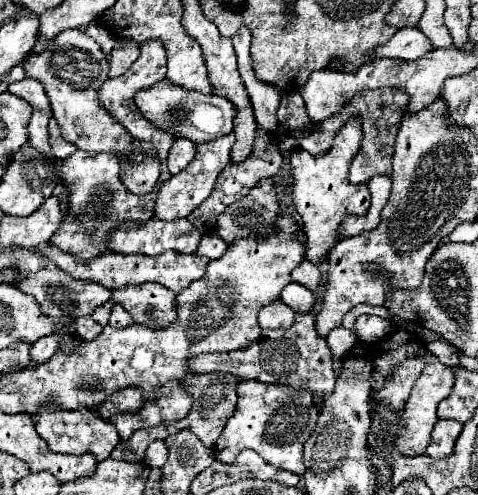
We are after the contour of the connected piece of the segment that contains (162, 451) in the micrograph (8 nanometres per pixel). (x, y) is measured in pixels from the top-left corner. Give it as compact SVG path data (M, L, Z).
M154 440L146 450L144 462L148 462L152 468L162 468L166 464L166 458L168 458L168 448L164 440Z

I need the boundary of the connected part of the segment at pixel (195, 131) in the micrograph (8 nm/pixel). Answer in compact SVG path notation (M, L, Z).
M162 80L160 84L154 84L148 90L142 90L140 94L136 94L136 104L140 108L140 112L156 126L172 132L174 136L184 136L194 140L196 144L202 142L210 142L214 138L220 138L224 134L232 132L232 120L238 112L238 108L218 96L218 94L200 94L200 92L190 92L184 90L168 80Z

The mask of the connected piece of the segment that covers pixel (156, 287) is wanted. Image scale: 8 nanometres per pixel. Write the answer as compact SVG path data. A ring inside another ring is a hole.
M138 284L118 288L114 290L110 302L94 310L92 318L100 326L106 326L114 304L120 304L134 318L136 324L148 326L152 330L168 328L178 316L176 294L172 294L168 288L162 288L160 284Z

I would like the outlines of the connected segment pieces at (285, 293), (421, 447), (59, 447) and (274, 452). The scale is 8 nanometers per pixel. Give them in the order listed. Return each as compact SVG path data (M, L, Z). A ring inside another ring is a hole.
M290 282L282 288L282 294L280 298L290 306L294 308L294 312L308 312L314 308L316 301L315 294L302 286L301 284L296 284L296 282Z
M428 356L426 358L426 366L420 374L420 378L416 380L414 388L412 388L412 394L406 402L406 408L404 408L404 424L406 428L400 430L398 438L396 438L396 444L398 444L398 450L406 456L416 456L416 454L424 454L426 452L426 444L430 442L430 432L434 428L434 424L438 422L436 418L436 408L440 404L440 400L448 398L452 394L452 386L454 386L454 374L448 366L444 366L442 362L438 362L436 356Z
M56 406L40 408L38 418L36 418L36 432L48 442L52 452L60 452L60 454L92 454L100 462L104 458L108 458L112 448L120 442L120 436L116 432L116 428L110 422L104 422L98 414L94 414L92 410L86 410L86 408L80 408L76 412L60 410Z
M242 380L236 392L238 406L216 442L216 460L220 458L222 462L232 462L236 460L240 450L250 448L258 452L264 462L276 466L278 470L288 470L302 476L302 448L318 422L318 408L312 402L312 394L308 390L294 390L280 384L264 384L256 380Z

